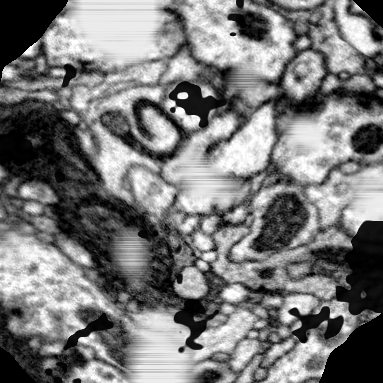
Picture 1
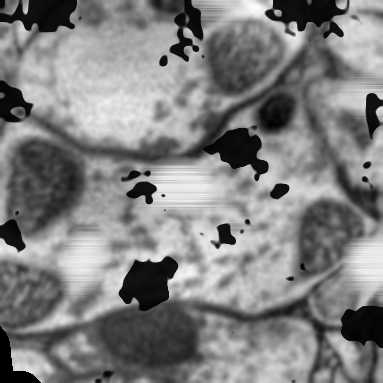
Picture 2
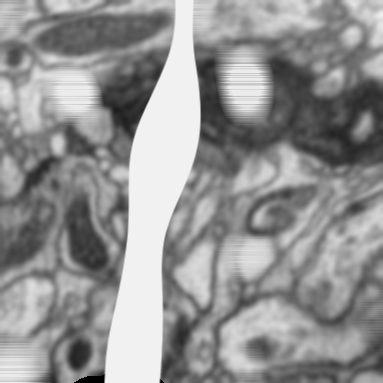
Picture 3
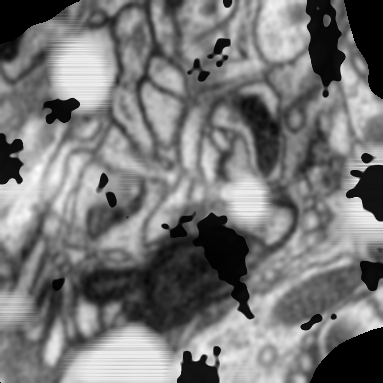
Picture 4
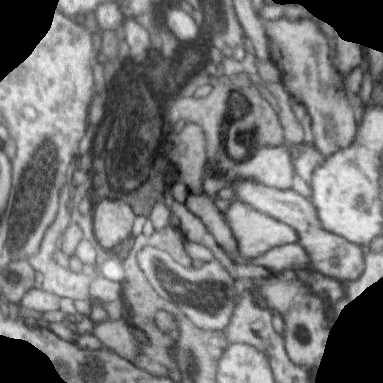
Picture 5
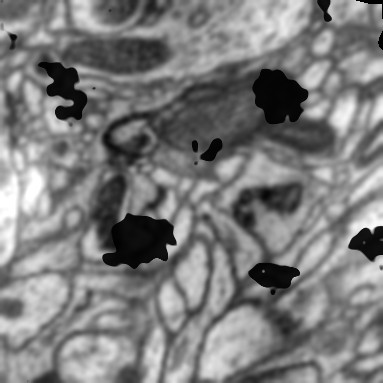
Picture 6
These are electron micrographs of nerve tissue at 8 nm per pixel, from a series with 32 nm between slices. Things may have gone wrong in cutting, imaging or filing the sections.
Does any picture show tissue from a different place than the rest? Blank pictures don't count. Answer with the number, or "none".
2

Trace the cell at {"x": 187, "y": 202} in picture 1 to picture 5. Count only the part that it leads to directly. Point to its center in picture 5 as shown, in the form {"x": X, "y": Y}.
{"x": 217, "y": 224}

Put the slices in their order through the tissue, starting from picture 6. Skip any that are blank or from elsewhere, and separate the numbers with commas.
6, 4, 5, 3, 1

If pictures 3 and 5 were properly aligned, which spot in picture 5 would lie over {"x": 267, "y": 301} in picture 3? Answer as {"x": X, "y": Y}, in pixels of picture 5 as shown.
{"x": 318, "y": 175}

